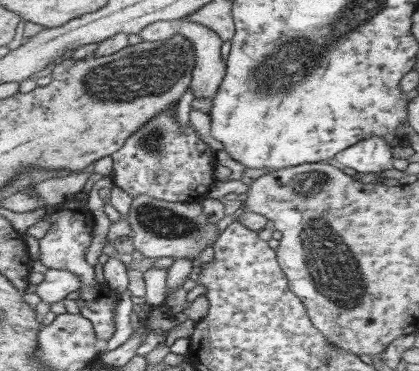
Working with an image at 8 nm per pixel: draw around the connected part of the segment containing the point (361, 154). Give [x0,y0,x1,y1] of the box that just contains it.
[333,134,393,174]

